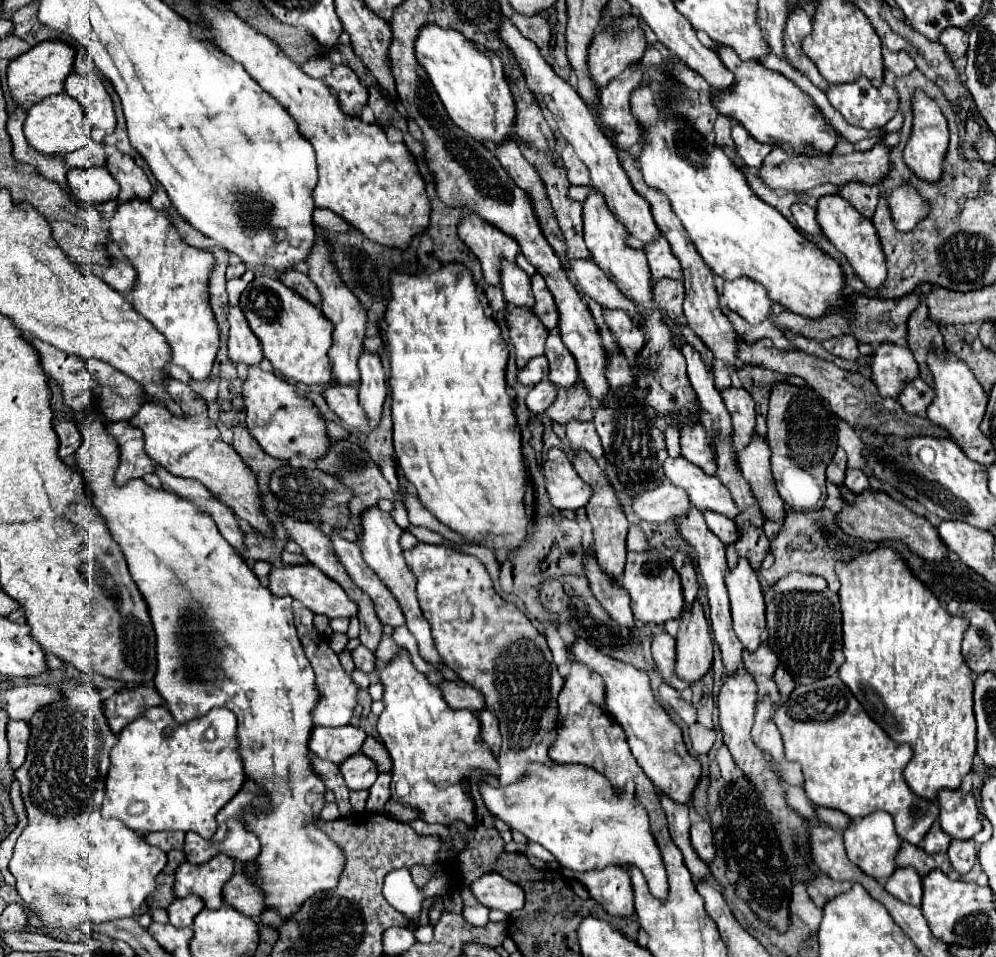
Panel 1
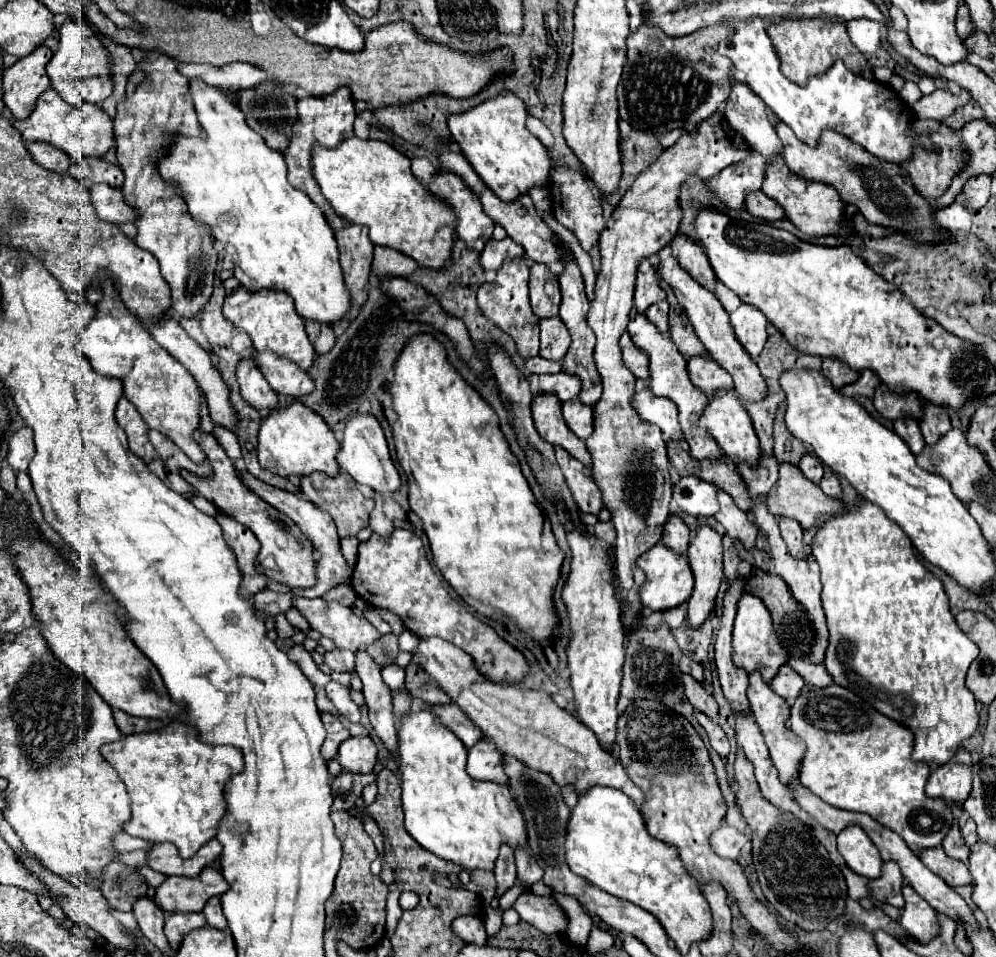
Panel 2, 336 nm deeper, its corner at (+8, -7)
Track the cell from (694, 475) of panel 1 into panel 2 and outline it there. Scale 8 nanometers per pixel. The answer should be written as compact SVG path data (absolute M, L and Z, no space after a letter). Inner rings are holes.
M719 492L717 494L717 500L719 500L719 512L715 514L715 520L723 524L723 528L727 530L727 536L733 538L733 540L739 540L747 550L755 546L755 538L759 534L757 526L749 520L749 516L739 510L735 506L735 502L729 498L729 494L723 494Z

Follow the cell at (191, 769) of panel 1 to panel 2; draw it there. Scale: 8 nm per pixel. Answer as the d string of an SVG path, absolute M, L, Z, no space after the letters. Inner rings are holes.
M171 722L155 732L123 736L119 742L101 746L101 754L115 768L131 798L131 820L123 830L151 842L173 842L183 858L195 856L195 852L215 836L217 822L225 812L223 786L233 772L237 774L243 770L243 754L239 748L203 744L197 740L195 730L183 722Z

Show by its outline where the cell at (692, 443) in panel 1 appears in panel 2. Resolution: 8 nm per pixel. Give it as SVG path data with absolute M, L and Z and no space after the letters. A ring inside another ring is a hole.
M645 388L635 394L633 406L637 408L637 412L643 420L653 422L661 428L665 440L677 440L683 436L683 430L681 430L681 424L677 418L677 410L671 400L653 396L653 392L649 388Z

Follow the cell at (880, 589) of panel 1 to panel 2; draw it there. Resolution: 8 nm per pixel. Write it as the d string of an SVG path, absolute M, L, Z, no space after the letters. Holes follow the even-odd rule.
M863 502L857 512L827 520L815 534L811 550L821 568L821 600L829 628L827 672L835 684L855 692L877 712L913 732L915 746L911 758L915 762L925 762L931 768L949 762L955 750L973 736L979 722L975 696L965 688L965 674L979 648L959 630L949 612L949 598L941 580L919 562L907 534L871 502Z

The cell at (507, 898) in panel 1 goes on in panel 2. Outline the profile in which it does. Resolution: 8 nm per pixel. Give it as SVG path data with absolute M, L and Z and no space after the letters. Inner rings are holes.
M533 892L521 894L511 906L521 920L539 928L545 934L563 934L567 932L567 916L553 898L543 898Z

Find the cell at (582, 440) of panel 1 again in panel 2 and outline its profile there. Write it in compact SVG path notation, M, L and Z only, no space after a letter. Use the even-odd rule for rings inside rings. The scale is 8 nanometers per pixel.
M577 398L569 400L563 404L563 418L565 418L565 424L581 440L587 440L591 436L593 432L593 408L591 406L577 402Z

